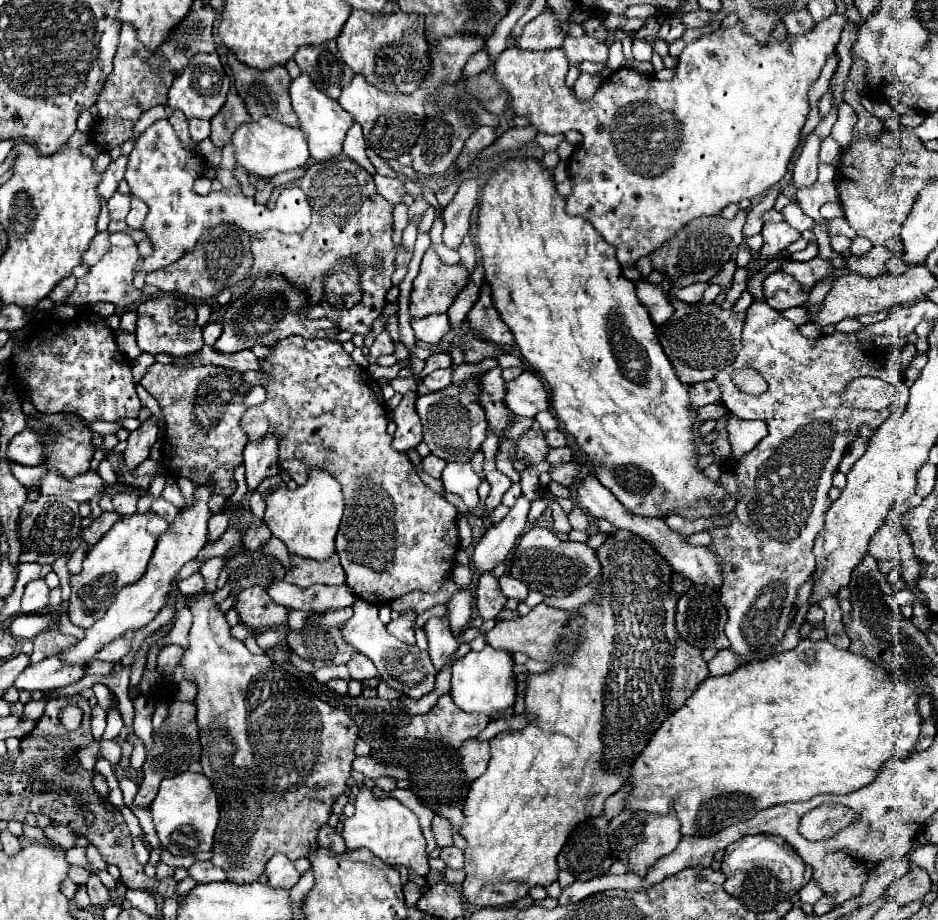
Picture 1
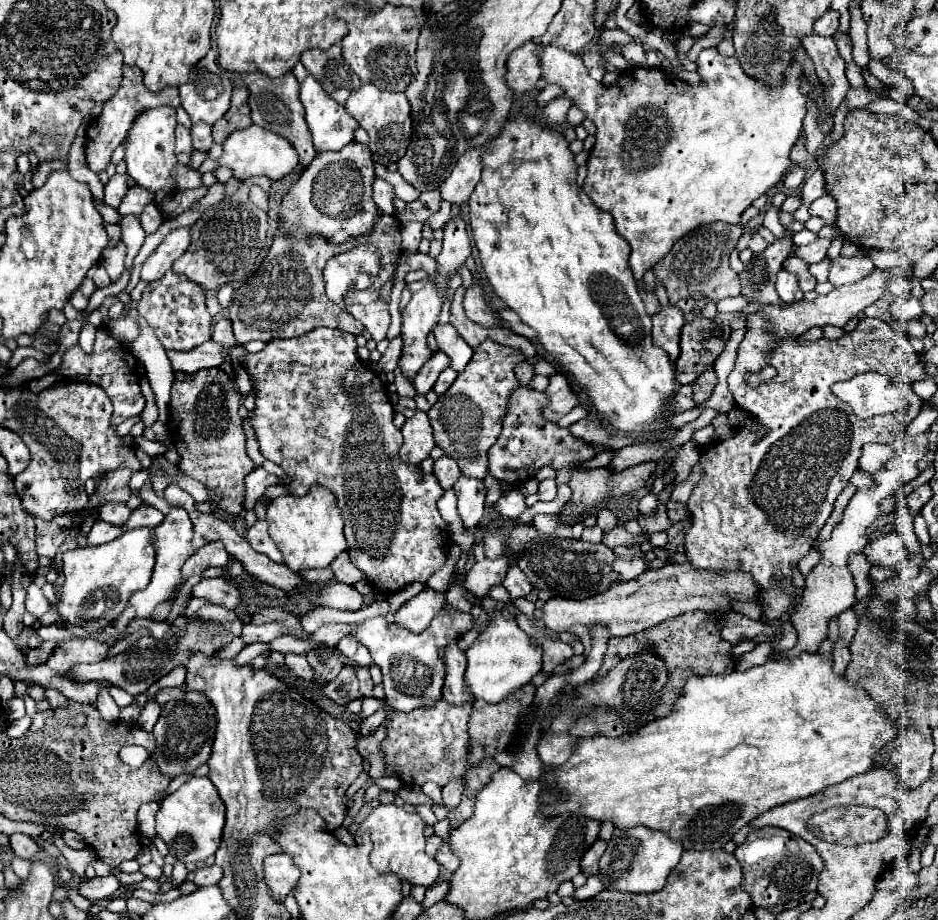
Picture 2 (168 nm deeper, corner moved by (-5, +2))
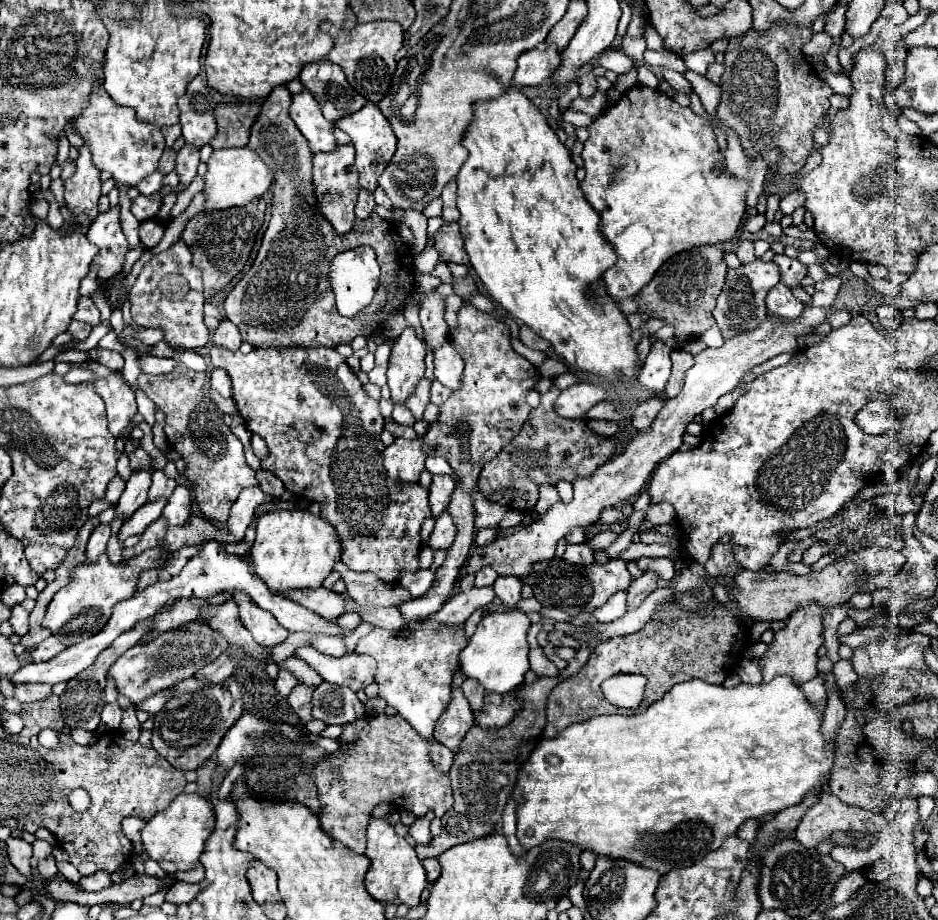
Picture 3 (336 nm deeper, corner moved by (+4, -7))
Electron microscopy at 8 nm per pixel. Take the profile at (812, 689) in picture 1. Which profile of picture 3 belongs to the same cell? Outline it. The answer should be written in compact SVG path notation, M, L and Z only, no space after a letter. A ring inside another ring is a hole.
M778 676L772 682L760 684L738 684L734 688L724 688L716 684L708 684L704 680L690 680L676 684L666 696L642 714L634 716L594 716L582 724L574 724L560 732L554 740L540 740L534 748L526 764L518 772L516 782L516 802L518 802L518 830L516 836L524 848L532 848L542 844L548 838L558 838L576 844L582 850L592 850L596 856L610 856L610 858L624 858L646 868L654 868L660 874L670 870L684 868L690 864L700 862L712 850L718 850L726 836L734 836L740 824L750 818L760 818L764 814L778 814L784 808L800 804L810 792L822 792L828 786L828 778L834 768L834 748L822 736L822 712L808 702L806 694L800 690L798 684L790 676Z

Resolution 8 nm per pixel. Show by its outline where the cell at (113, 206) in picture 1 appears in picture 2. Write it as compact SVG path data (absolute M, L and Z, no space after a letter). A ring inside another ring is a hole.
M135 185L123 197L123 203L121 203L119 211L121 211L121 215L139 215L145 209L147 203L153 203L153 199L155 199L155 193L147 191L145 187Z

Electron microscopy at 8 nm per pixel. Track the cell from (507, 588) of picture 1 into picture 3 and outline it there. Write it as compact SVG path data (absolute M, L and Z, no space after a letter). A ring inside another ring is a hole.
M498 576L498 580L494 582L494 592L504 606L516 606L520 600L520 590L522 582L514 576Z

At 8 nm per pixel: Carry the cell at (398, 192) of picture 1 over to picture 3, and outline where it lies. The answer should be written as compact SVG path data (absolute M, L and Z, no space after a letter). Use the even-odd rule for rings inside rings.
M360 190L360 194L358 194L358 204L356 204L356 216L358 216L360 220L368 218L368 216L372 214L374 206L376 206L376 202L374 202L374 196L372 196L372 192Z

